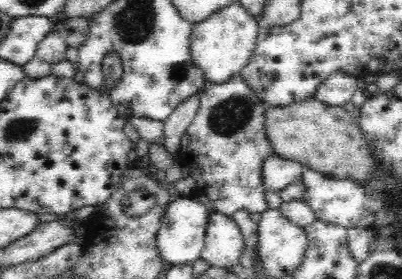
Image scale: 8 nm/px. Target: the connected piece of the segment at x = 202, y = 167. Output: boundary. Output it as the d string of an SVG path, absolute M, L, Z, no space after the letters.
M240 74L223 84L206 81L197 97L197 112L181 136L176 155L179 163L187 168L211 209L230 217L236 210L265 212L268 208L263 195L262 164L274 153L264 129L267 105Z

